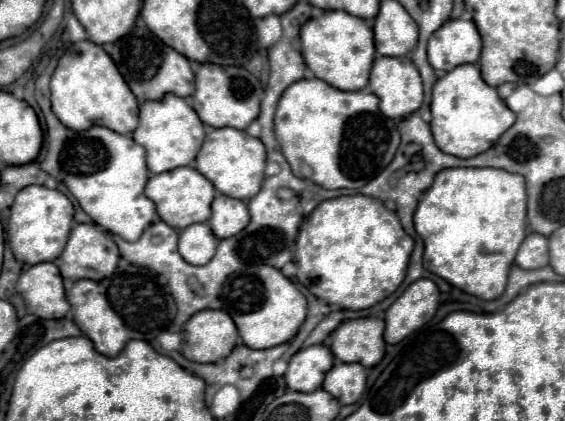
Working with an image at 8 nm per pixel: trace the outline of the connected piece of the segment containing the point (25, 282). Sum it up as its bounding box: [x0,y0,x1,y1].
[16,263,71,319]

